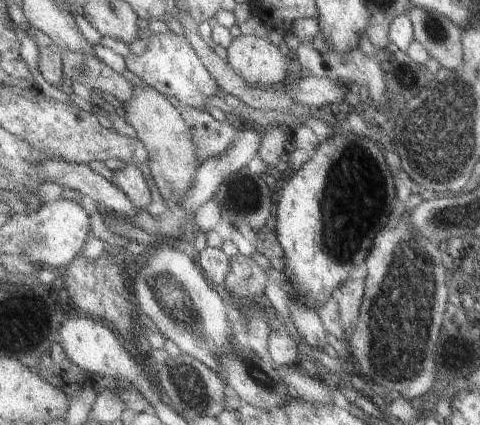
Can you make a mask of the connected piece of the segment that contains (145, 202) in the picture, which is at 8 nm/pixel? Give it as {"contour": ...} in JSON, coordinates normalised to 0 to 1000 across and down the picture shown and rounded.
{"contour":[[[281,384],[267,386],[242,405],[240,431],[283,478],[285,487],[315,494],[321,454],[298,412],[298,402]]]}

